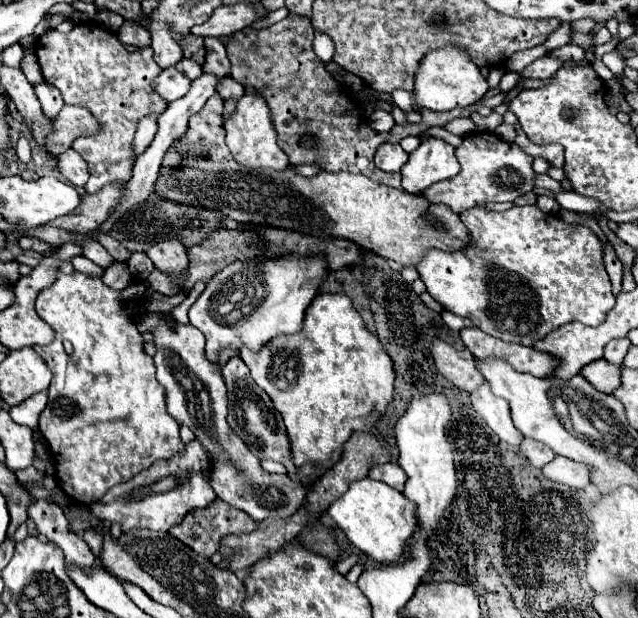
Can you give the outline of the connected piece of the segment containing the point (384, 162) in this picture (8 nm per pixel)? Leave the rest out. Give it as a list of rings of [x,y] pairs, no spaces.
[[[381,144],[375,152],[375,164],[385,172],[399,172],[405,162],[407,152],[399,144]]]

